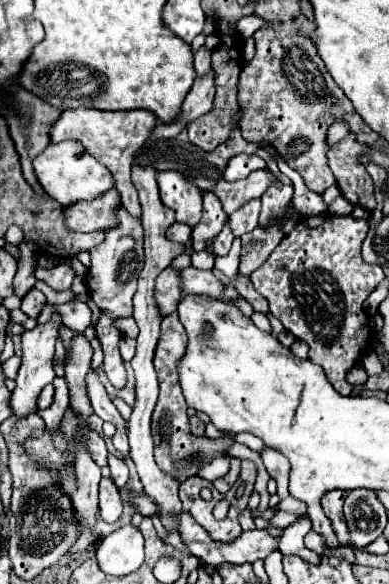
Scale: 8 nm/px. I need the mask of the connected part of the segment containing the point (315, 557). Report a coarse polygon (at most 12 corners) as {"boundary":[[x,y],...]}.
{"boundary":[[308,515],[284,529],[280,539],[282,555],[300,555],[318,563],[320,555],[304,547],[310,531]]}

